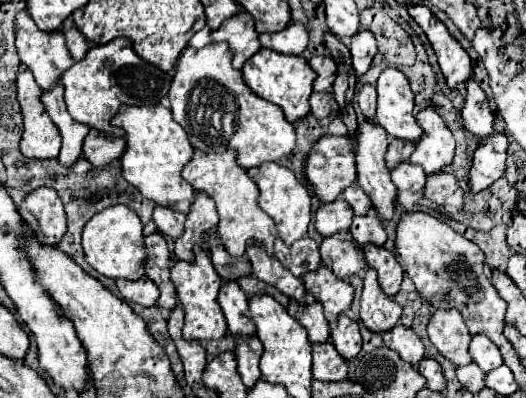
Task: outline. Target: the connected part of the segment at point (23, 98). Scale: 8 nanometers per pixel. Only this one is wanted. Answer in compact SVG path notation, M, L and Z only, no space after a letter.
M20 67L16 77L16 91L18 91L18 103L24 117L24 133L20 141L20 151L28 159L52 159L58 157L62 137L44 111L44 105L40 101L42 89L32 77L32 71L26 67Z

